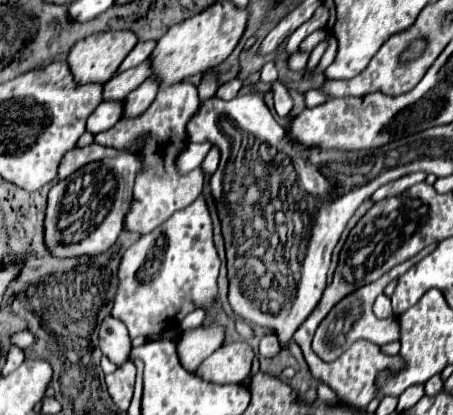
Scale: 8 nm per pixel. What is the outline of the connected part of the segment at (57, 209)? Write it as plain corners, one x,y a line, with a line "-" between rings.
123,153
83,165
49,191
45,243
55,257
81,257
107,251
123,231
123,219
133,197
133,181
141,171
139,157

